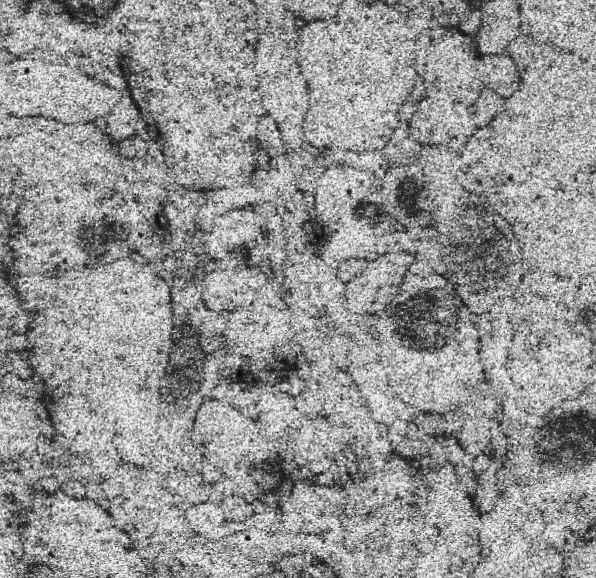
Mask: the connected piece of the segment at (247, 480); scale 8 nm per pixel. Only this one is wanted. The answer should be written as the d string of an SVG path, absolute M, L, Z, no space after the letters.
M206 398L194 422L192 442L202 454L202 458L210 466L214 466L222 476L232 480L242 492L252 492L256 500L268 506L278 506L280 488L286 480L292 480L294 470L282 460L280 454L270 452L266 448L262 428L254 420L242 416L228 404L222 404L214 398Z

